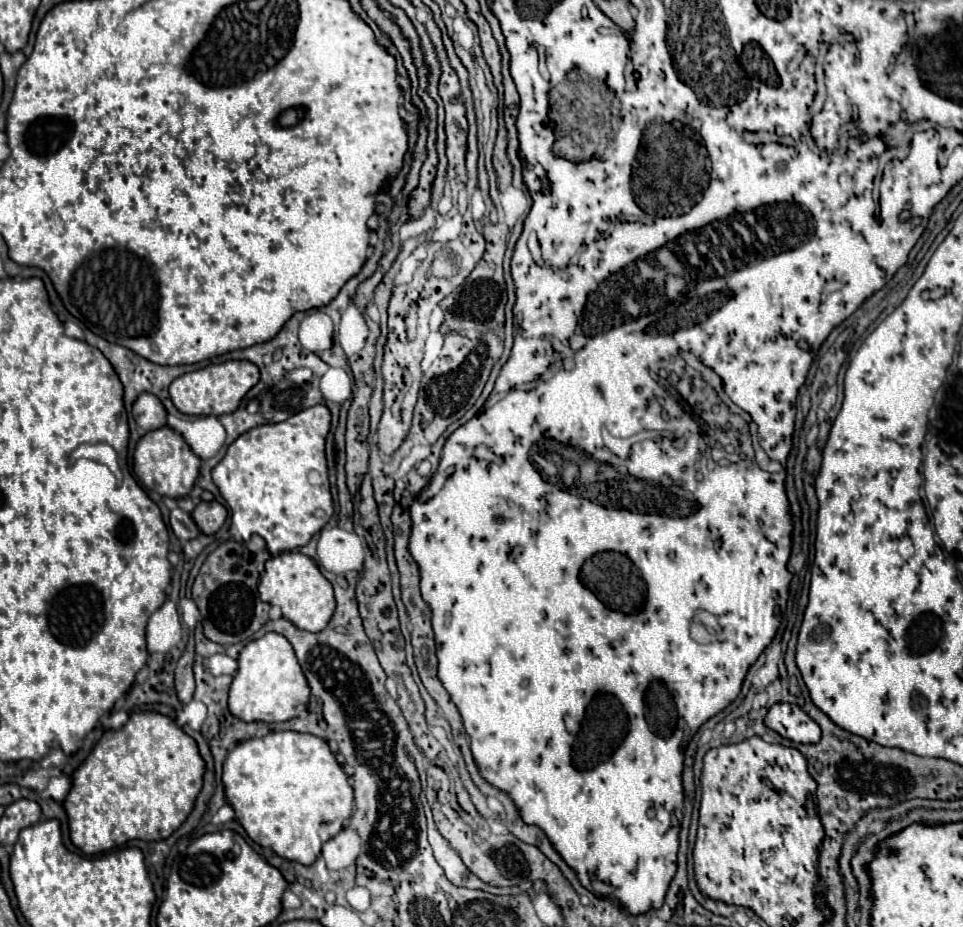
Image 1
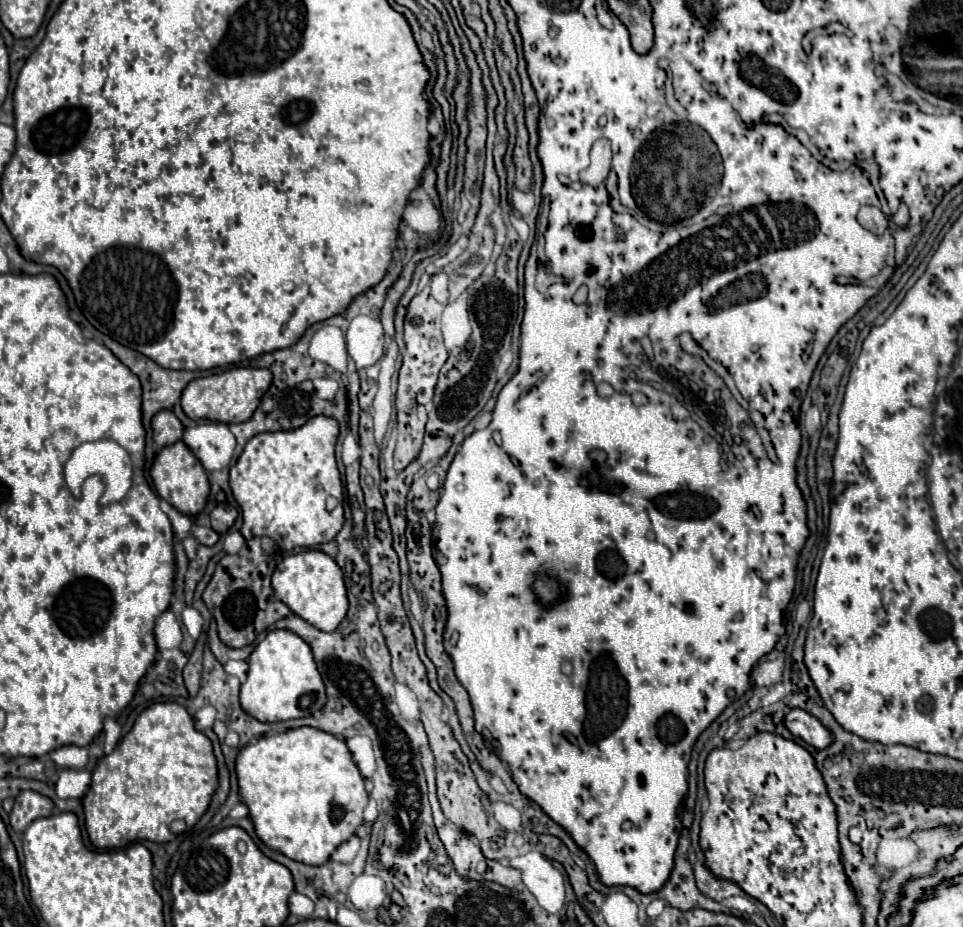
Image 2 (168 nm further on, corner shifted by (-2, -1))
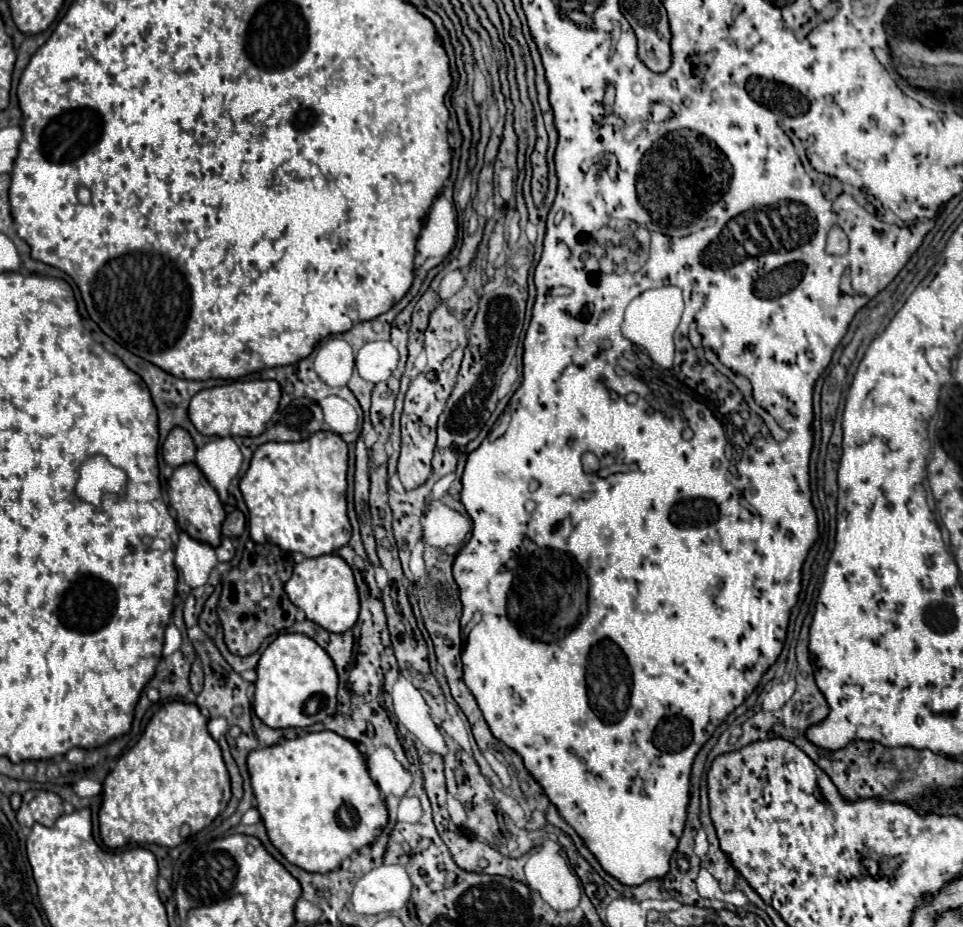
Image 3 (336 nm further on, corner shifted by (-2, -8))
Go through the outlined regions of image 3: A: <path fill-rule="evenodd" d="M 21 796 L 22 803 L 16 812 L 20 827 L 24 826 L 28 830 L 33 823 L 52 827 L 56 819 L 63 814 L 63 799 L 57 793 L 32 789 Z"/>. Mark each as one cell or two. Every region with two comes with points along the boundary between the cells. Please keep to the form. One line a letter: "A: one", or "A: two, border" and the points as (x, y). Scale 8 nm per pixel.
A: one

